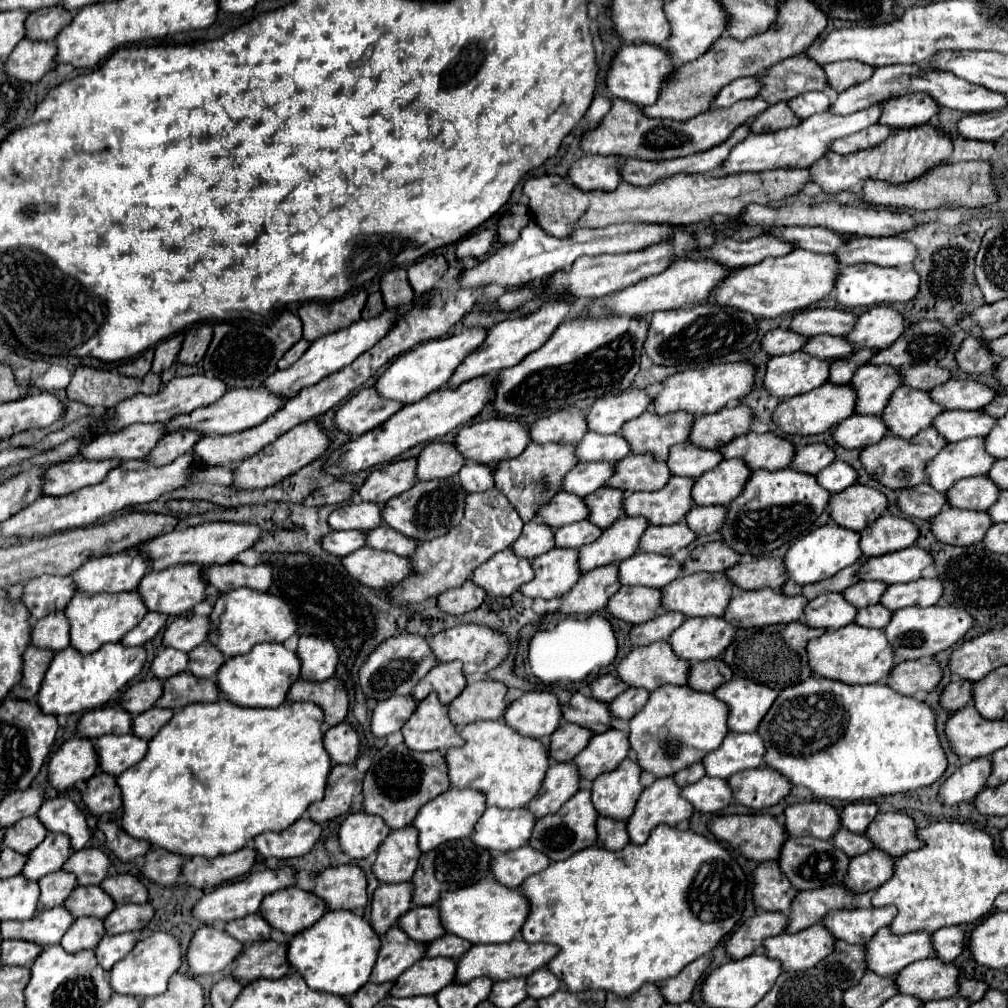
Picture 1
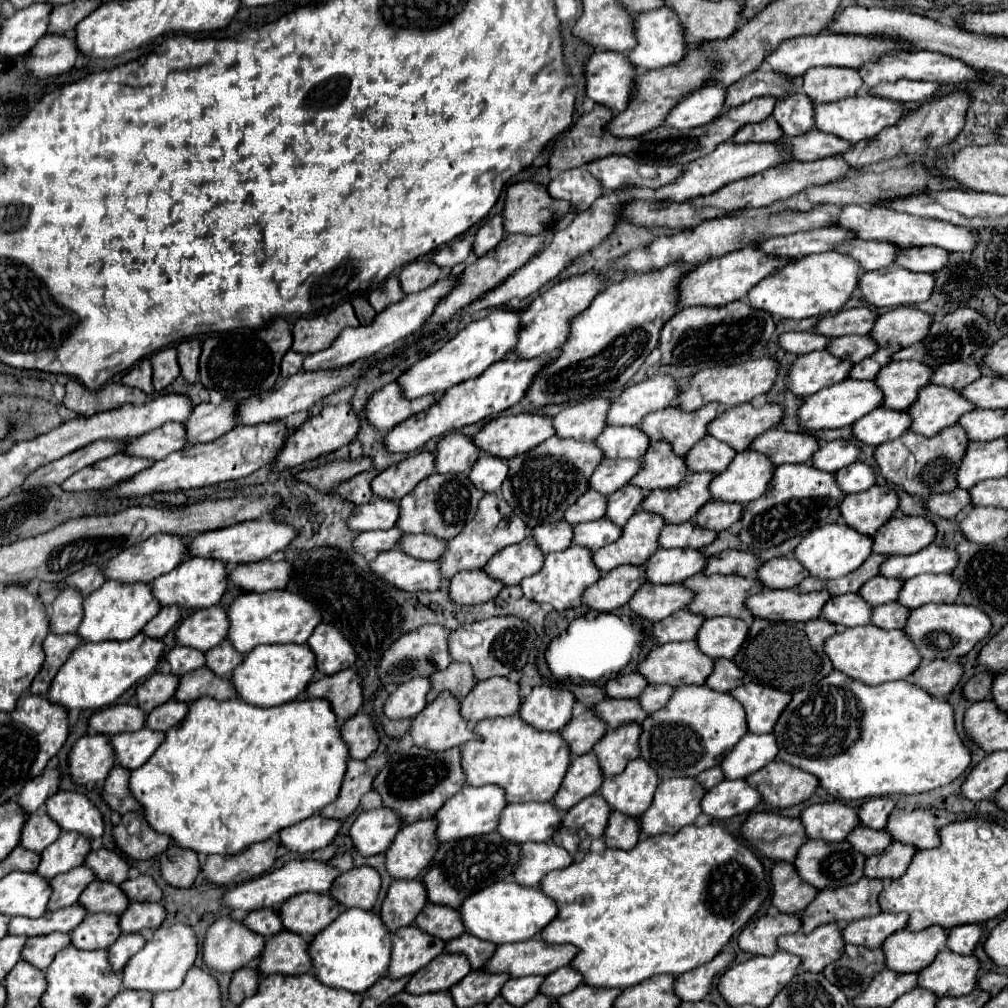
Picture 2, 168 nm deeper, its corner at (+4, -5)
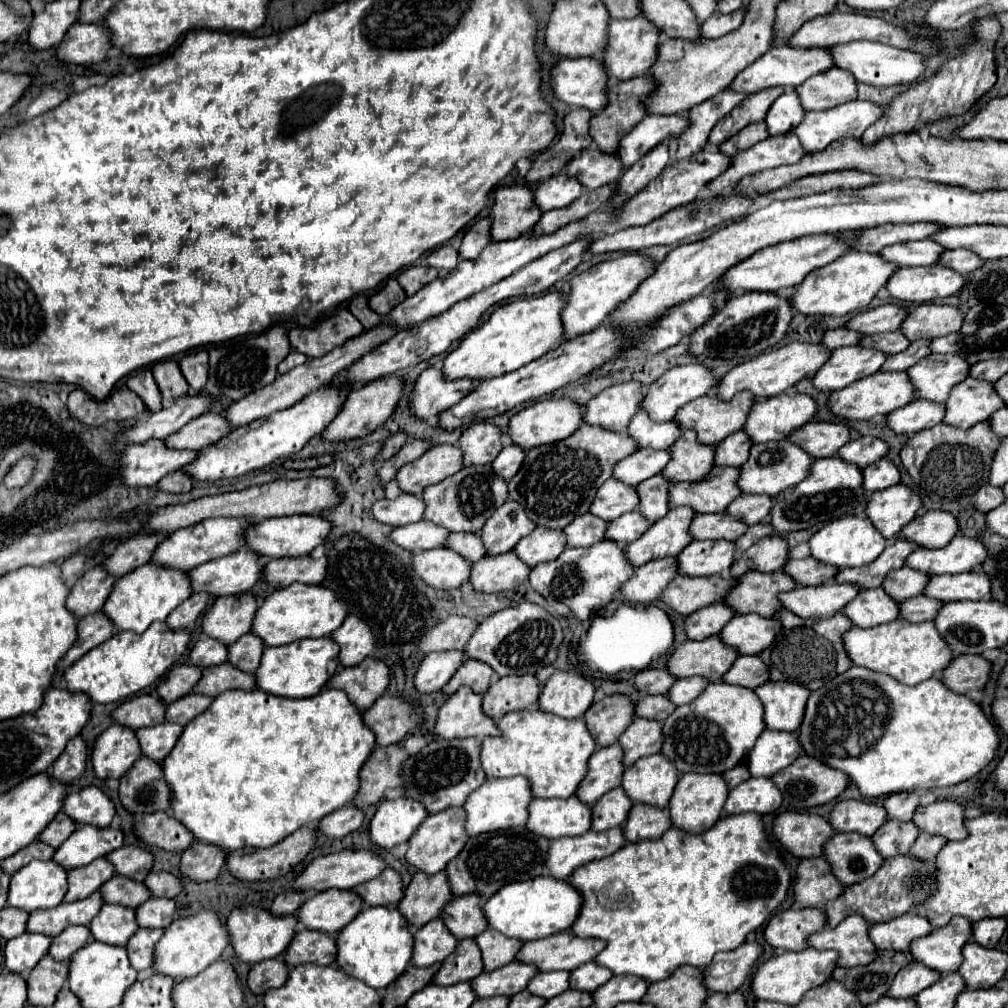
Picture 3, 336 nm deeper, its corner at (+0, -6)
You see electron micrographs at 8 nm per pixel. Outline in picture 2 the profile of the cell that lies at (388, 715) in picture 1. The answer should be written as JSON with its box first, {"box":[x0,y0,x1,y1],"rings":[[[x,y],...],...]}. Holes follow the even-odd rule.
{"box":[384,679,430,721],"rings":[[[414,679],[402,683],[384,703],[384,715],[392,721],[416,717],[426,707],[426,693],[430,689],[430,679]]]}

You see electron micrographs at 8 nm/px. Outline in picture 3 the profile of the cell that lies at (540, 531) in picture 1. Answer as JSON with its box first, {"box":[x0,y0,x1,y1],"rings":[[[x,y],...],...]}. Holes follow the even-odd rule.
{"box":[564,514,608,546],"rings":[[[582,514],[570,522],[564,532],[568,536],[568,546],[592,546],[596,542],[602,542],[606,536],[608,522],[594,516],[594,514]]]}

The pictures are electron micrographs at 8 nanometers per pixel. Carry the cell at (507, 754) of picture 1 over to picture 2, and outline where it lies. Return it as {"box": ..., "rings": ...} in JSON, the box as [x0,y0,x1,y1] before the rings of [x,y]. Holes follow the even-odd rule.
{"box":[460,715,570,805],"rings":[[[516,715],[484,719],[476,723],[474,733],[478,733],[480,739],[468,741],[460,749],[466,785],[472,787],[480,787],[486,783],[498,785],[504,789],[506,801],[510,805],[526,801],[542,803],[542,799],[524,799],[524,797],[546,797],[548,801],[554,797],[570,765],[570,751],[568,745],[562,741],[560,733],[536,731]]]}

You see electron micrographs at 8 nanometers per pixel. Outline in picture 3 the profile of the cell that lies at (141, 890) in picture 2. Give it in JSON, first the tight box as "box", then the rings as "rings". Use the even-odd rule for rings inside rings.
{"box":[144,872,184,898],"rings":[[[150,872],[148,878],[144,880],[146,886],[150,888],[152,896],[166,896],[166,898],[176,898],[184,888],[178,876],[170,874],[170,872]]]}

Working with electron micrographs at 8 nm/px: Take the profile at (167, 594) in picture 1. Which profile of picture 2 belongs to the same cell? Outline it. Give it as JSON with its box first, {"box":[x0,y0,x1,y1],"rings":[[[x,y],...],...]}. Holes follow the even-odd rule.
{"box":[152,557,228,611],"rings":[[[190,557],[182,561],[178,567],[174,567],[170,573],[158,577],[152,581],[152,595],[160,603],[160,607],[170,607],[176,605],[182,611],[196,611],[204,607],[212,607],[220,601],[224,595],[228,581],[226,581],[228,569],[224,563],[214,561],[214,559],[204,559],[204,557]]]}

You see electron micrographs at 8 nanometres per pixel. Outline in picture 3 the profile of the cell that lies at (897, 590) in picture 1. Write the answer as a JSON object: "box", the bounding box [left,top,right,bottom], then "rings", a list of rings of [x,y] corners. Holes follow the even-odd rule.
{"box":[924,572,992,602],"rings":[[[962,572],[962,574],[946,574],[932,576],[930,586],[926,586],[924,594],[930,598],[938,598],[942,602],[952,600],[982,600],[990,596],[992,578],[984,572]]]}

